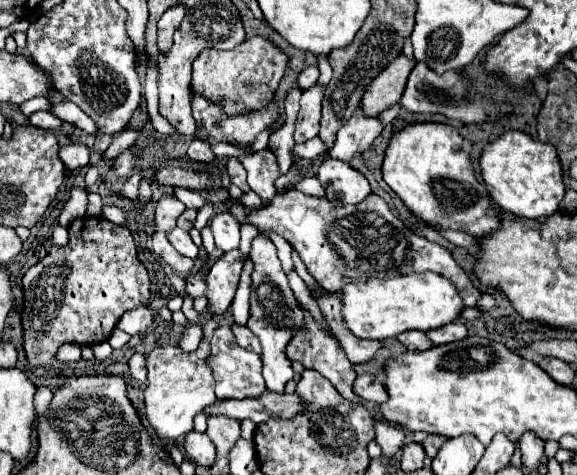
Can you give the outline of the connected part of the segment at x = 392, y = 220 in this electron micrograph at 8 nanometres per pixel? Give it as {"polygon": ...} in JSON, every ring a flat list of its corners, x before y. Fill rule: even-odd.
{"polygon":[[290,190,286,194,276,194,266,208,256,208,250,214,246,214,242,206,230,206,226,210,230,210,230,214,234,214,240,222,248,220,256,228,274,228,296,248,296,252,306,264,306,270,314,276,314,280,332,294,340,292,344,284,354,280,394,278,402,274,430,270,450,278,452,284,456,284,458,294,462,294,464,306,474,306,478,302,480,292,474,290,470,278,456,264,452,254,446,248,410,232,392,212,386,212,388,204,380,196,370,194,364,202,350,208,352,214,340,216,342,220,338,220,338,208,332,206,326,198,314,198,298,190],[378,208,382,208,382,212,370,212],[390,268,402,274,390,272]]}

